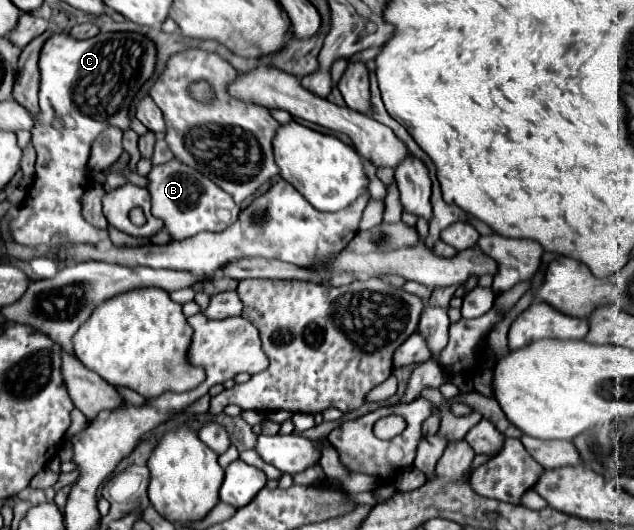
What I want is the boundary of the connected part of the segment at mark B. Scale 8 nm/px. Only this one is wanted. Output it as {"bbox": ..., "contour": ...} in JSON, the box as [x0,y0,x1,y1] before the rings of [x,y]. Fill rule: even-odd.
{"bbox":[147,158,241,240],"contour":[[[175,158],[165,164],[153,166],[147,174],[147,180],[147,190],[151,194],[151,214],[163,220],[165,230],[171,234],[173,240],[183,240],[205,230],[223,232],[237,220],[237,214],[241,210],[241,206],[237,206],[233,198],[215,182]]]}

